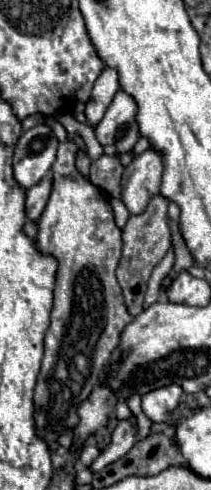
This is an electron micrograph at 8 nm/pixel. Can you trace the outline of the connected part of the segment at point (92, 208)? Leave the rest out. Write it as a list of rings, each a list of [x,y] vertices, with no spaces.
[[[50,120],[50,124],[60,146],[52,166],[52,194],[38,222],[36,244],[42,252],[56,256],[58,274],[34,404],[38,436],[48,442],[50,450],[56,450],[58,436],[78,424],[78,404],[90,396],[102,378],[104,366],[120,344],[122,330],[134,316],[128,312],[116,280],[116,266],[122,256],[122,232],[114,224],[108,194],[78,172],[78,146],[66,138],[60,124],[54,120]]]

